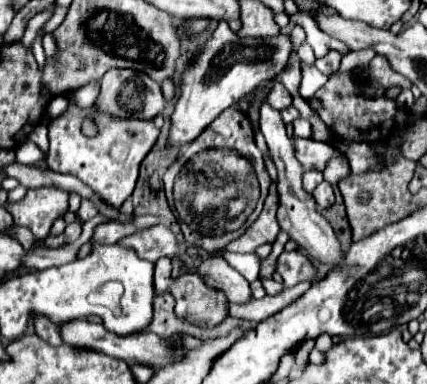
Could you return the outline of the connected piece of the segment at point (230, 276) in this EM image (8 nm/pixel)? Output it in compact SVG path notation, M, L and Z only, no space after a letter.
M220 254L202 260L196 272L202 274L202 278L206 278L206 282L214 286L214 290L222 290L226 298L230 298L230 302L244 304L252 298L250 284L246 282L246 278L242 278L242 274L238 274Z

